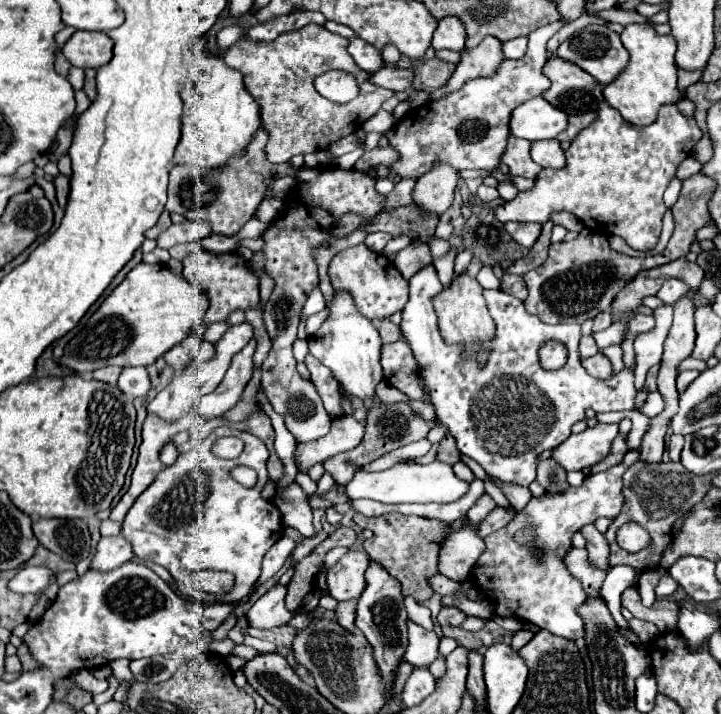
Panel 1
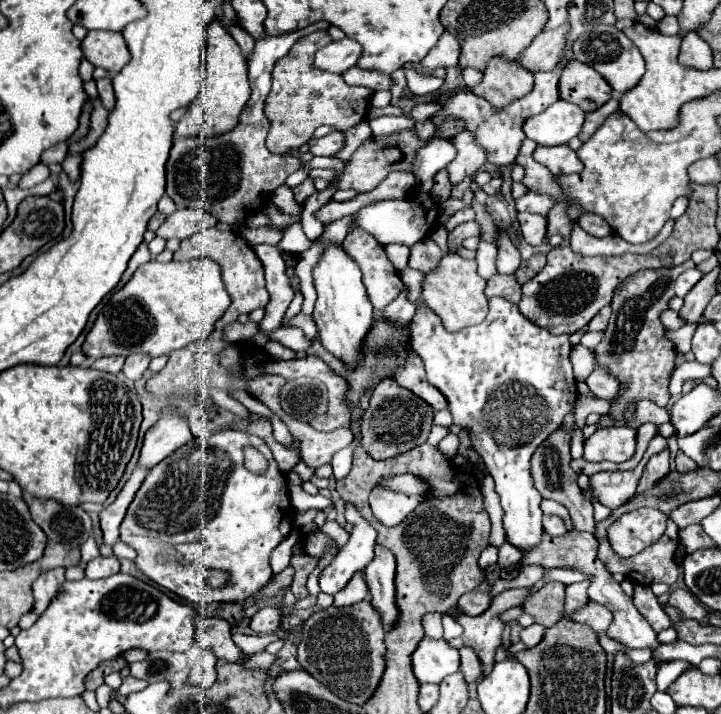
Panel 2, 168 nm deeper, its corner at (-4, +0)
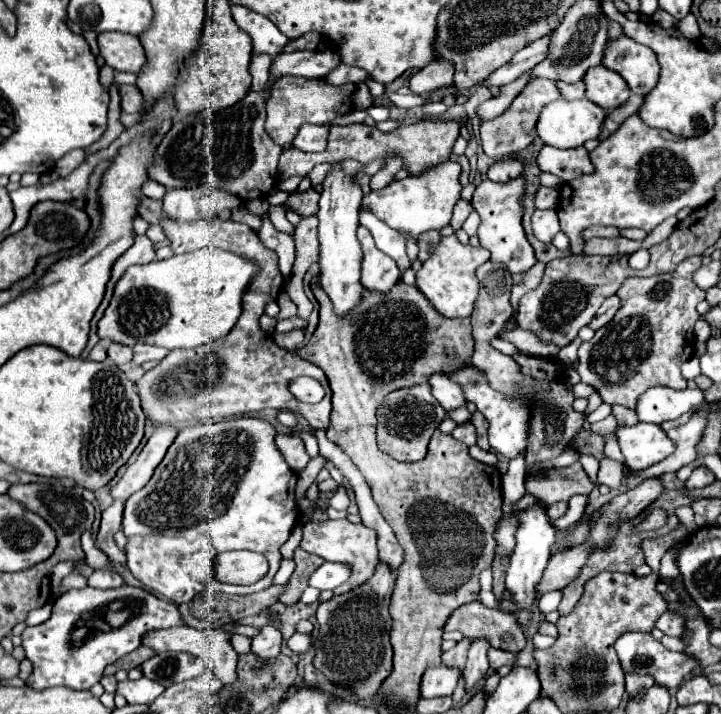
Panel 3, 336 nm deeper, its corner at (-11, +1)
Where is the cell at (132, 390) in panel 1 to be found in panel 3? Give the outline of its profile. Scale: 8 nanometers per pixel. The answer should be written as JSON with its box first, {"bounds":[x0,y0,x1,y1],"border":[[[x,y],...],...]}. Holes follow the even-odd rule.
{"bounds":[134,345,168,365],"border":[[[134,345],[134,363],[142,365],[144,361],[160,361],[168,355],[168,349],[156,347],[156,345]]]}

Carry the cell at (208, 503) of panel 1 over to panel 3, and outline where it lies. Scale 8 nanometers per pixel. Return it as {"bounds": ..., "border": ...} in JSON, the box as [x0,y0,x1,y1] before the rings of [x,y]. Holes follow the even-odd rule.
{"bounds":[124,417,300,605],"border":[[[256,417],[202,425],[198,435],[196,427],[186,427],[178,433],[146,487],[124,503],[126,565],[148,591],[160,593],[170,603],[180,605],[192,601],[204,589],[250,595],[272,585],[282,559],[280,547],[300,517],[294,501],[296,473],[284,461],[274,437],[274,425]],[[202,473],[206,473],[206,479]],[[234,549],[256,551],[268,559],[270,569],[262,581],[242,587],[216,579],[216,555]]]}

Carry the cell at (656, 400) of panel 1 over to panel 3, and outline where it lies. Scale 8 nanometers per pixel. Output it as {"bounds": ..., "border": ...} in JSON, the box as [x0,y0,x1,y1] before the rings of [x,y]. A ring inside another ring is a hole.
{"bounds":[682,357,700,379],"border":[[[692,357],[692,359],[688,359],[688,361],[682,365],[682,375],[684,375],[686,379],[694,379],[696,375],[700,375],[698,357]]]}

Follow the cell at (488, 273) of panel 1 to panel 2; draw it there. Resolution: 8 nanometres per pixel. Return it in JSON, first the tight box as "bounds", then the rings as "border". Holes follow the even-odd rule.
{"bounds":[477,242,497,280],"border":[[[481,242],[477,248],[477,264],[479,264],[479,276],[481,278],[491,280],[497,274],[495,258],[497,258],[497,246]]]}

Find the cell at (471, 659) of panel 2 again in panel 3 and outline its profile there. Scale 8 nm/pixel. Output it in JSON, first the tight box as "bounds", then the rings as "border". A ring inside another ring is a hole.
{"bounds":[488,649,518,671],"border":[[[490,649],[488,659],[490,659],[490,669],[496,671],[502,665],[514,665],[518,659],[518,653],[510,653],[510,651],[502,651],[502,649]]]}

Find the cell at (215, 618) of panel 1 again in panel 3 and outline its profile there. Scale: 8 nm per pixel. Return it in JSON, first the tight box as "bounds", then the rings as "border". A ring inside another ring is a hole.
{"bounds":[142,625,238,685],"border":[[[186,625],[180,627],[170,627],[166,631],[150,631],[148,635],[144,635],[142,643],[154,651],[184,651],[184,653],[208,653],[210,663],[212,663],[212,671],[214,675],[222,681],[222,685],[232,685],[236,681],[236,661],[238,655],[230,645],[230,633],[222,631],[222,629],[210,629],[210,631],[200,631],[200,629],[192,629]]]}

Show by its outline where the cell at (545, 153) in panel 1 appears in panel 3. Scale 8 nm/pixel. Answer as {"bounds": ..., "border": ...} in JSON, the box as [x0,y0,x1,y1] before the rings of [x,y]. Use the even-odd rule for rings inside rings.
{"bounds":[538,145,594,183],"border":[[[544,145],[538,155],[538,167],[546,173],[556,175],[564,183],[594,171],[594,165],[590,163],[590,153],[584,147],[574,147],[572,151],[564,151],[558,147]]]}

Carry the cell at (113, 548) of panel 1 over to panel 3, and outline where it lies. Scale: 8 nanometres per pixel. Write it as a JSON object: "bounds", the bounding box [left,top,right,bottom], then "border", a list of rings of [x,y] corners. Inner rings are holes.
{"bounds":[88,571,124,589],"border":[[[94,571],[88,577],[88,585],[96,587],[96,589],[116,589],[116,587],[122,587],[124,581],[122,581],[122,577],[118,573],[112,573],[112,571]]]}

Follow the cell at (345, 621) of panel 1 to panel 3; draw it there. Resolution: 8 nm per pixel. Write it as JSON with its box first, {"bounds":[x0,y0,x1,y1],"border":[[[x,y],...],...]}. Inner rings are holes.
{"bounds":[300,519,378,595],"border":[[[324,519],[324,521],[310,521],[302,527],[304,531],[304,537],[302,537],[302,543],[300,547],[308,553],[314,553],[314,555],[320,555],[322,559],[330,561],[330,559],[344,559],[350,569],[352,569],[352,575],[348,579],[348,583],[342,583],[340,587],[336,587],[332,593],[334,595],[340,595],[340,593],[346,593],[358,585],[362,585],[364,581],[368,581],[374,573],[374,567],[378,563],[378,549],[376,549],[376,531],[372,531],[370,527],[364,527],[362,523],[360,525],[354,525],[350,523],[348,519]]]}

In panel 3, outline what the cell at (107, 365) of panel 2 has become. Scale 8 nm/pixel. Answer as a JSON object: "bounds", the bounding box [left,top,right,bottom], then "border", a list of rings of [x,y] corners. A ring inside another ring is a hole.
{"bounds":[108,343,132,365],"border":[[[110,343],[108,347],[108,359],[114,365],[126,365],[132,361],[132,347],[122,345],[122,343]]]}

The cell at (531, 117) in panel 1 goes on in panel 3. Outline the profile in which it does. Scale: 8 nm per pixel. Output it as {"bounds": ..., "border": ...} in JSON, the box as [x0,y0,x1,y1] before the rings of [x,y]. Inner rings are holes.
{"bounds":[536,99,606,149],"border":[[[558,99],[558,101],[554,101],[542,109],[536,131],[546,145],[560,147],[560,149],[580,147],[580,145],[584,145],[584,141],[596,139],[600,135],[604,117],[606,117],[606,109],[598,107],[596,103],[592,103],[588,99],[574,99],[574,101]]]}

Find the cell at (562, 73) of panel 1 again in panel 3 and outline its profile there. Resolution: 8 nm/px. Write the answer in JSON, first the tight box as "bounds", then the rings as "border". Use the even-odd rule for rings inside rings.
{"bounds":[584,67,630,111],"border":[[[594,67],[584,75],[586,83],[586,99],[594,101],[600,107],[608,107],[608,111],[624,105],[630,97],[630,87],[626,81],[612,69]]]}

